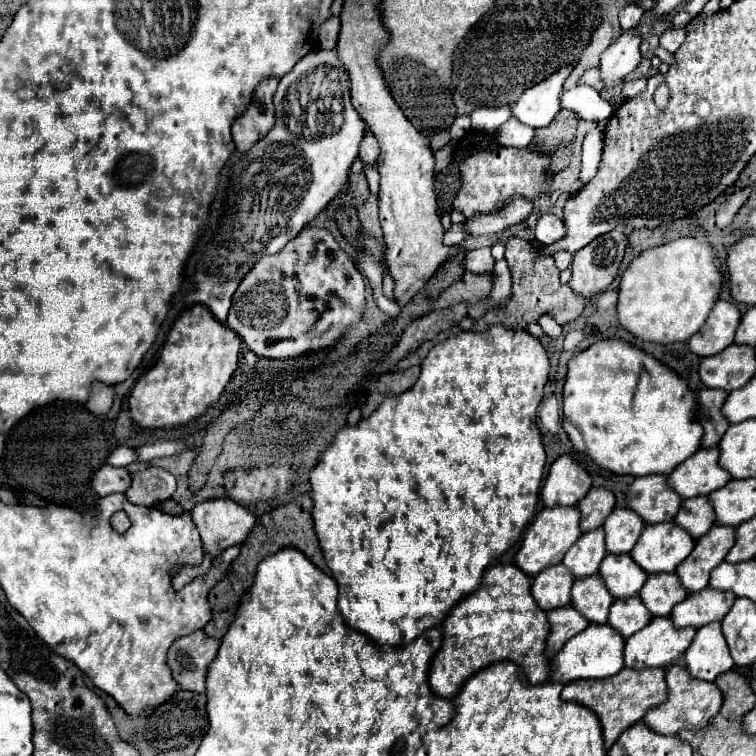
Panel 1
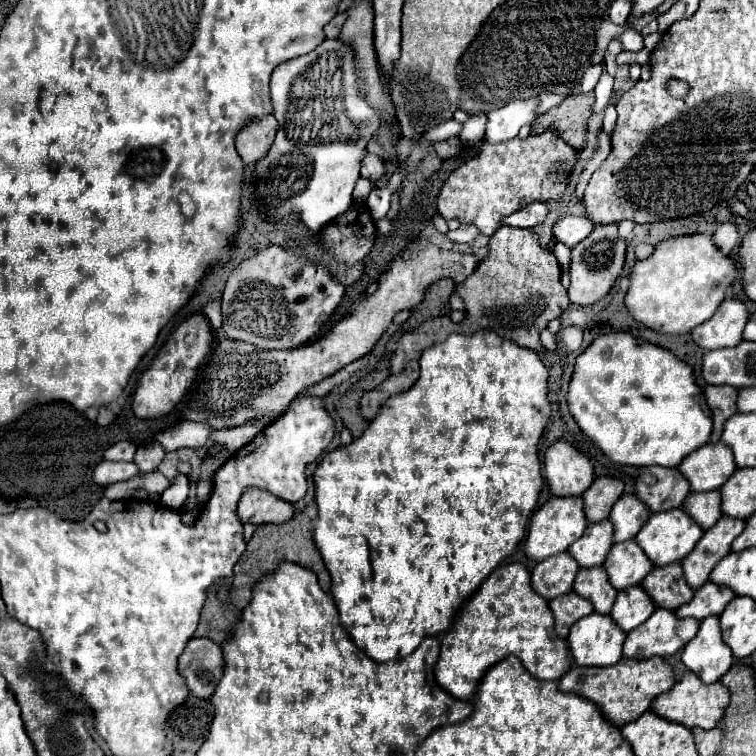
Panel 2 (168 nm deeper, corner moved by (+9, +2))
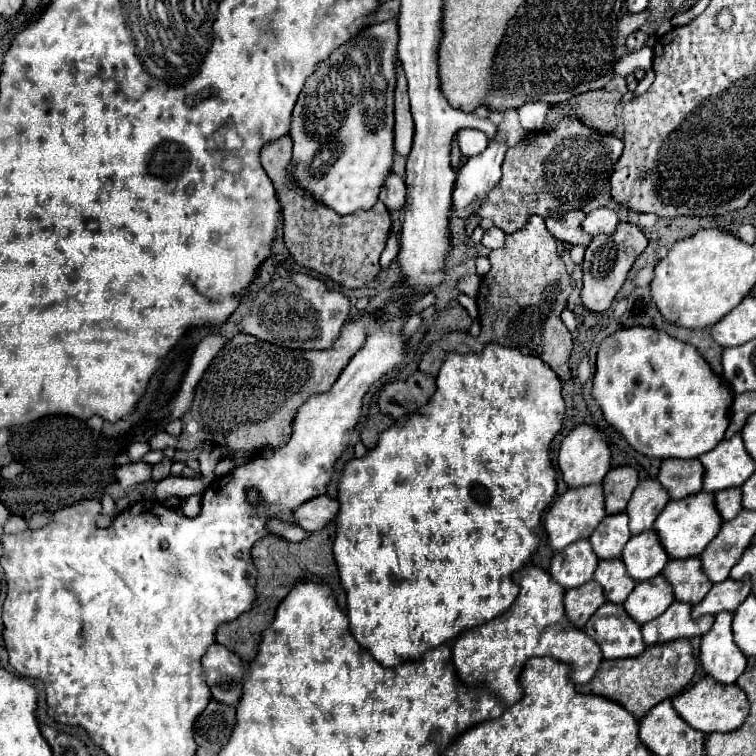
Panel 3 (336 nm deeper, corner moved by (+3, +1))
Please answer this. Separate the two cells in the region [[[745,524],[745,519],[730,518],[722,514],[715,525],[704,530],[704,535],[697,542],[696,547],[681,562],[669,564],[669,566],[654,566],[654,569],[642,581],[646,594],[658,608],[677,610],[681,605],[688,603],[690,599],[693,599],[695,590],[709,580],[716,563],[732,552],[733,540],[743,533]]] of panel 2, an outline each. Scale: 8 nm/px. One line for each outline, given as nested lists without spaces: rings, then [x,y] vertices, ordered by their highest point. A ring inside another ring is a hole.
[[[722,514],[721,519],[704,530],[693,551],[681,560],[686,583],[697,590],[709,580],[716,563],[732,552],[731,545],[745,530],[745,519],[730,518]]]
[[[681,562],[669,566],[654,566],[643,579],[642,586],[658,608],[670,610],[677,610],[688,603],[695,593],[686,583]]]

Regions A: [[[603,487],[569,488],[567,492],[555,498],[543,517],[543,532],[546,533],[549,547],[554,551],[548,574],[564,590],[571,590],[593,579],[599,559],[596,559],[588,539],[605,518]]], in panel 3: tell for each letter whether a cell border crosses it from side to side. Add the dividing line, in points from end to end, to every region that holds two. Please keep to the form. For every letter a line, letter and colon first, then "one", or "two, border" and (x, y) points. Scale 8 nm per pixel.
A: two, border (587, 539), (574, 541), (561, 550), (554, 552)

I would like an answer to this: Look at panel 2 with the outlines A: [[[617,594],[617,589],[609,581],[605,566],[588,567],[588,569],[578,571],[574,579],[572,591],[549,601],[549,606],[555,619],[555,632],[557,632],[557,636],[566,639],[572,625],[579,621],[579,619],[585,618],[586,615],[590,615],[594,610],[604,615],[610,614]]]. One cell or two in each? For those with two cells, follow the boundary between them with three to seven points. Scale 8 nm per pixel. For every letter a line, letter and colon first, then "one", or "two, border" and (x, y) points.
A: two, border (572, 591), (574, 590), (583, 596), (594, 609)

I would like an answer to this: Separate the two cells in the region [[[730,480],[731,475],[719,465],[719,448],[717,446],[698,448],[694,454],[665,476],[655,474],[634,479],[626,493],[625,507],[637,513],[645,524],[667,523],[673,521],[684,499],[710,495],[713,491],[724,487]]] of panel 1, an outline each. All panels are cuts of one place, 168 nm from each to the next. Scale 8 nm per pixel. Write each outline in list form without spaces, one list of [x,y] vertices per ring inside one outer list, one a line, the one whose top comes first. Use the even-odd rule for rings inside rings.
[[[698,448],[681,465],[667,473],[666,483],[682,500],[710,495],[731,480],[719,465],[719,448]]]
[[[666,476],[637,477],[626,493],[626,508],[634,511],[645,524],[673,521],[682,498],[668,488]]]

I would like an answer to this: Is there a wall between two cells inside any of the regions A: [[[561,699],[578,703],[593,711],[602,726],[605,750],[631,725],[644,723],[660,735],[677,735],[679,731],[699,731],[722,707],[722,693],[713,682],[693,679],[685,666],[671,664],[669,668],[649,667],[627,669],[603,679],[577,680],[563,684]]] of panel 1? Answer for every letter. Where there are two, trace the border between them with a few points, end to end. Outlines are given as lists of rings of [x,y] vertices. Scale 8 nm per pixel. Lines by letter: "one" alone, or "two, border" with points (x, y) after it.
A: two, border (665, 668), (666, 698), (650, 708), (640, 719), (641, 721)

